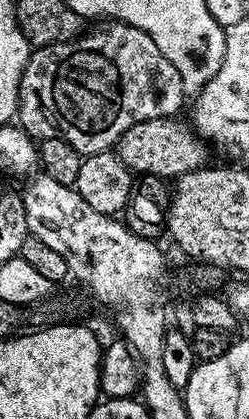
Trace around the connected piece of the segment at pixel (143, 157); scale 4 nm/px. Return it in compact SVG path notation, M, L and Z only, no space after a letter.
M175 117L141 121L121 134L114 145L114 153L130 172L156 175L163 180L176 180L180 175L201 169L206 163L205 141L185 122Z

